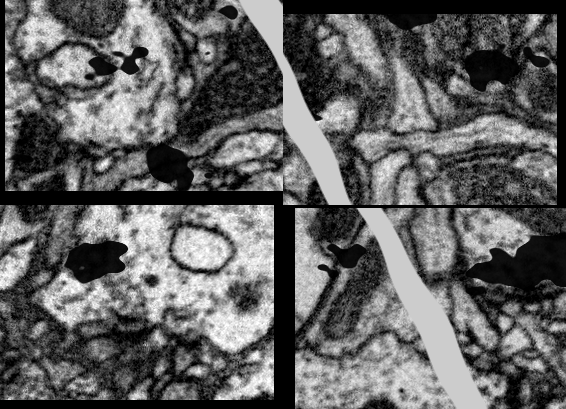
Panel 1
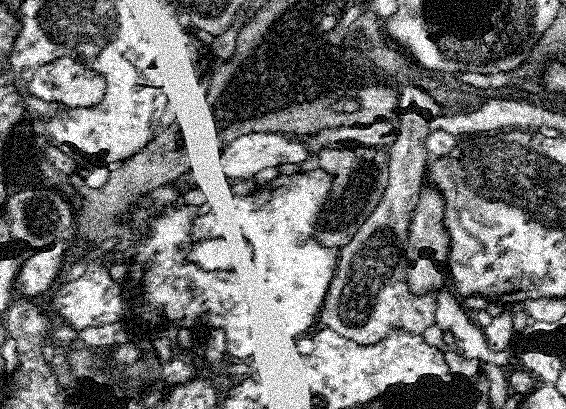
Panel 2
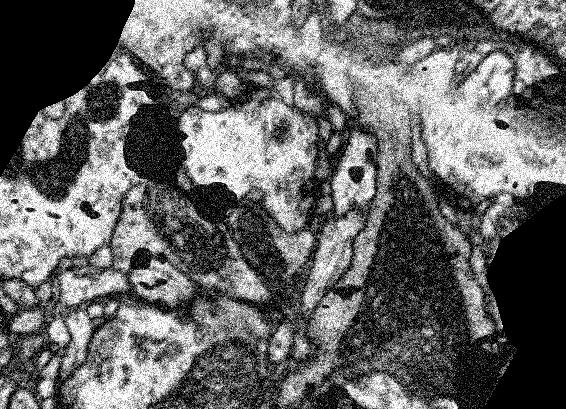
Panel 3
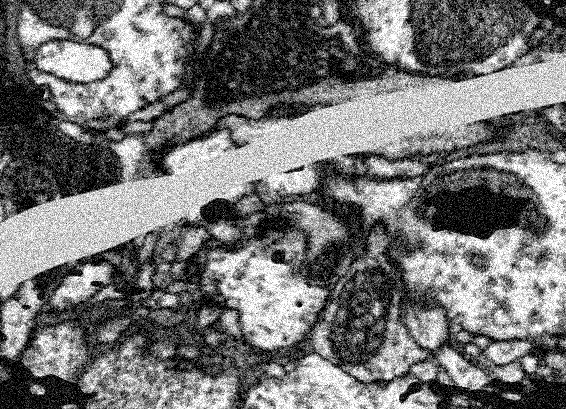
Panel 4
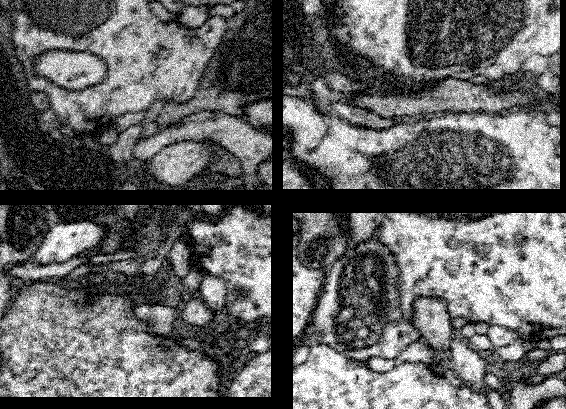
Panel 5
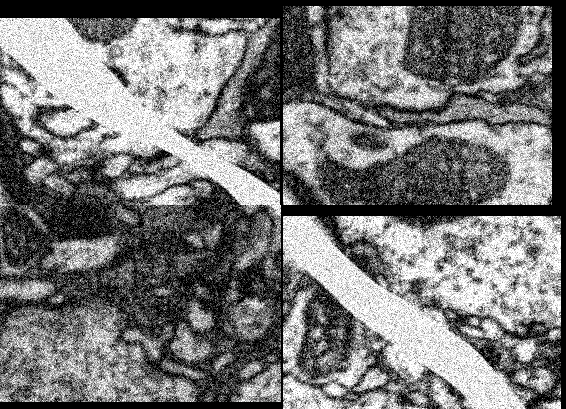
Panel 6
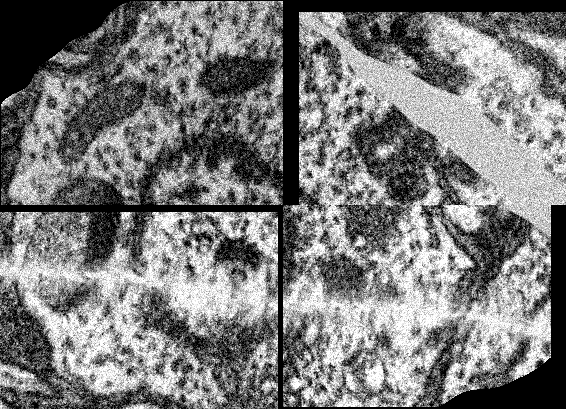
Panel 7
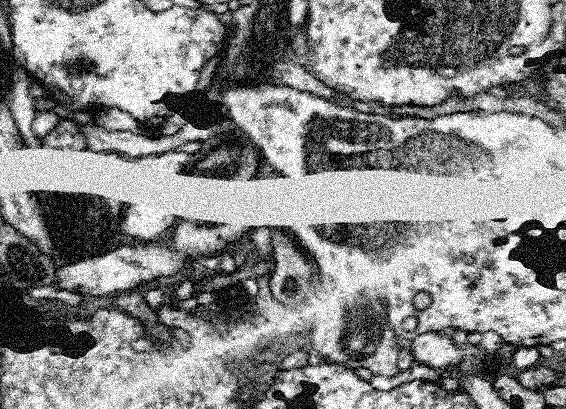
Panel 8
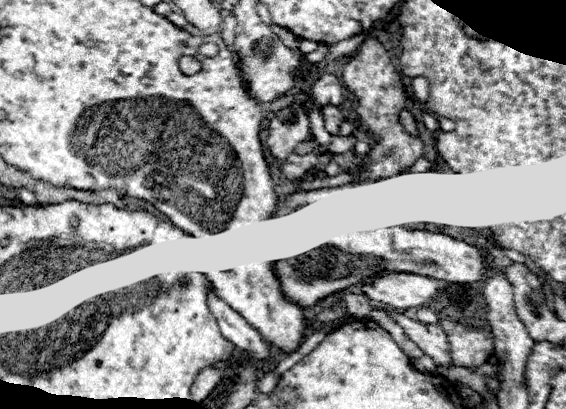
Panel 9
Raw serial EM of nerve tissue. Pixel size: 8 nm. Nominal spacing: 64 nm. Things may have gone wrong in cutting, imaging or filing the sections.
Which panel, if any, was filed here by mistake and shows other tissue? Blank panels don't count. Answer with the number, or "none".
7

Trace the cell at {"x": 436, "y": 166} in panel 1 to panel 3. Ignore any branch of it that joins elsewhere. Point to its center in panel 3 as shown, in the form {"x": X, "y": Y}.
{"x": 278, "y": 345}

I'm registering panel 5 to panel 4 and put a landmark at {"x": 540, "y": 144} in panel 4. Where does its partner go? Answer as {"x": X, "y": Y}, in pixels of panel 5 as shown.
{"x": 527, "y": 108}

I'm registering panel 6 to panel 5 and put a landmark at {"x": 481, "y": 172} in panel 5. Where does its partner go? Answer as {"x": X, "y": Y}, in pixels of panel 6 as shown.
{"x": 485, "y": 181}

